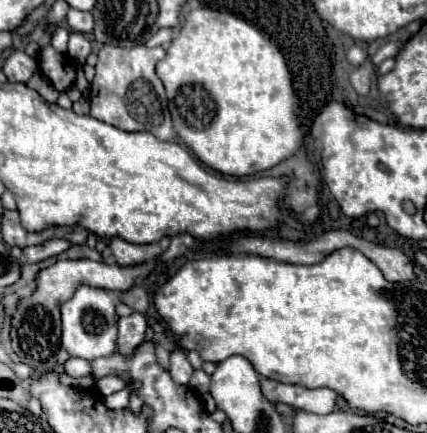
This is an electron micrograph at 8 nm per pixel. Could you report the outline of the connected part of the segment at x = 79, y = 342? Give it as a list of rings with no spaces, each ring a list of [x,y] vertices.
[[[80,286],[76,294],[62,304],[62,346],[70,356],[78,356],[92,362],[92,358],[114,354],[116,330],[118,330],[118,316],[114,312],[114,300],[108,290]]]

